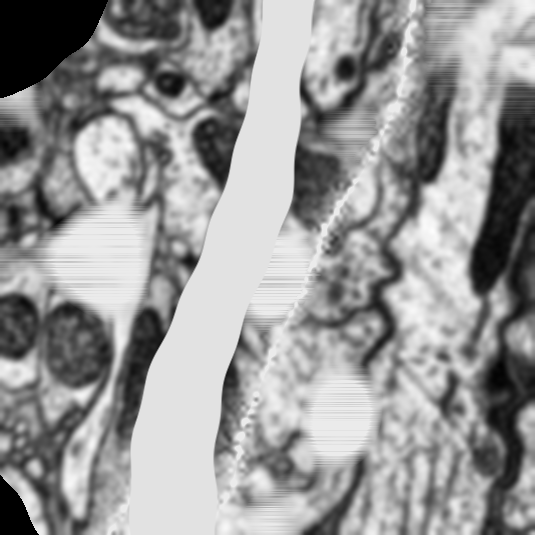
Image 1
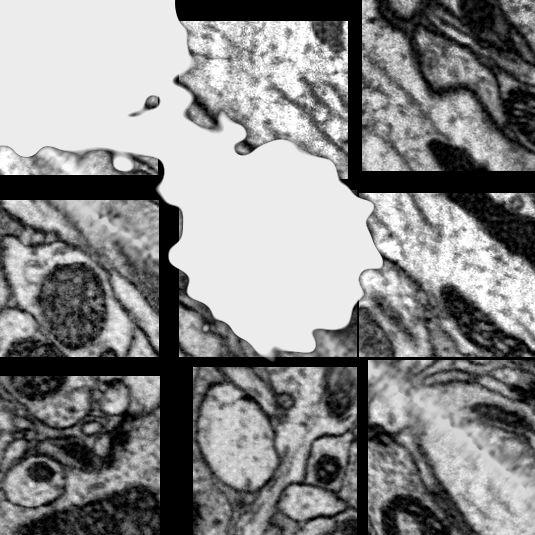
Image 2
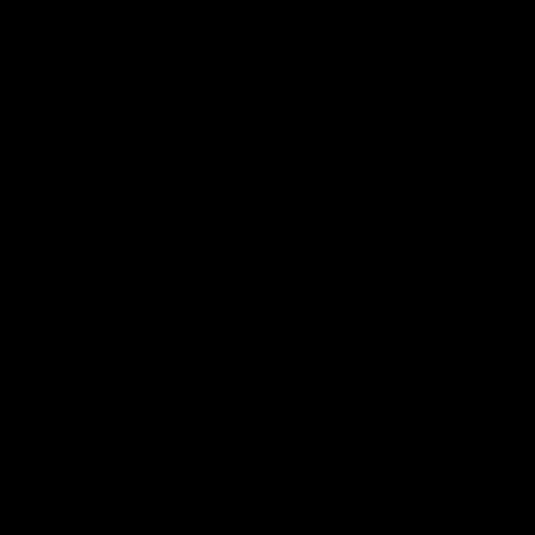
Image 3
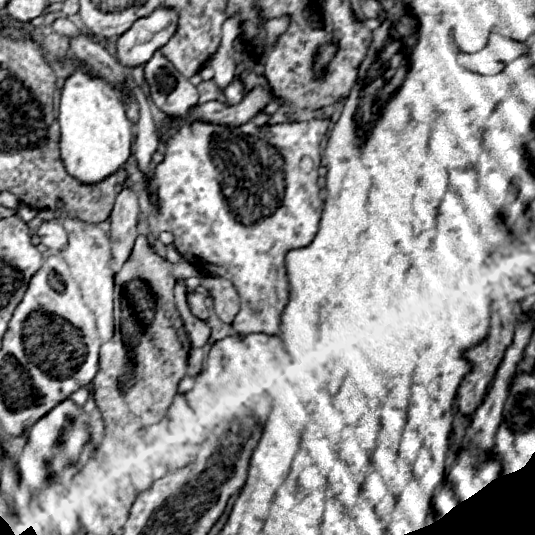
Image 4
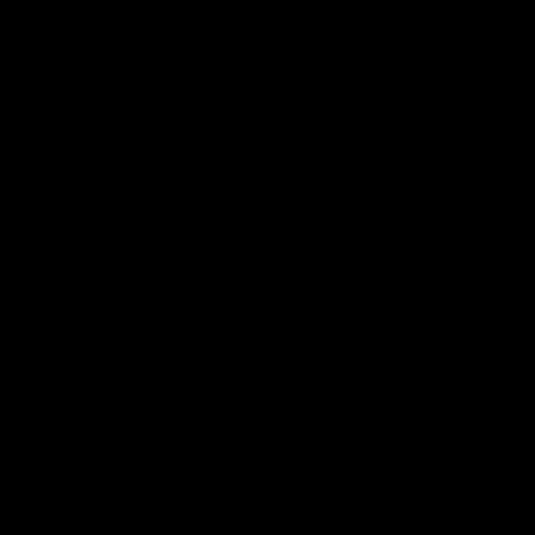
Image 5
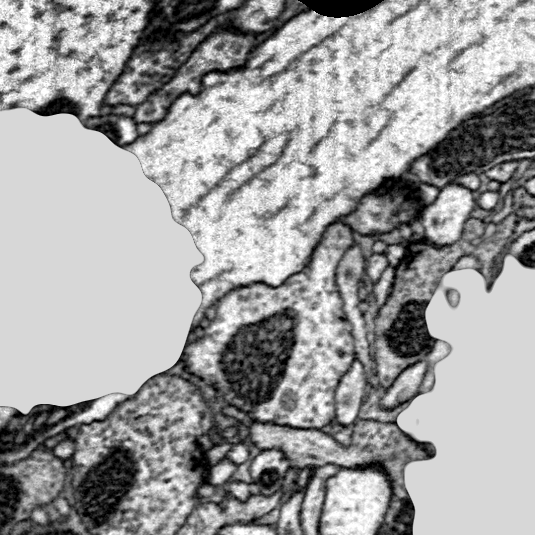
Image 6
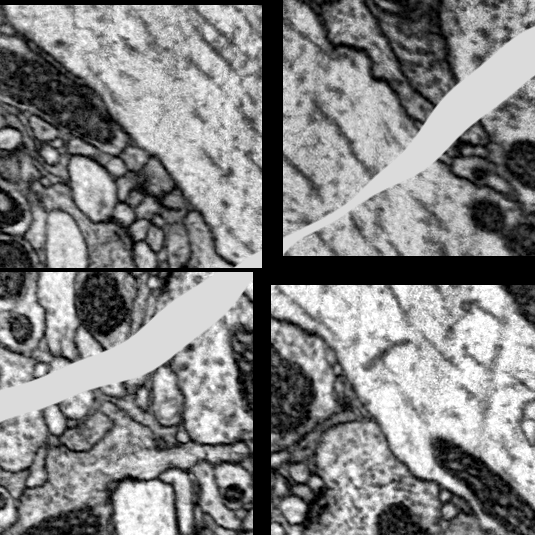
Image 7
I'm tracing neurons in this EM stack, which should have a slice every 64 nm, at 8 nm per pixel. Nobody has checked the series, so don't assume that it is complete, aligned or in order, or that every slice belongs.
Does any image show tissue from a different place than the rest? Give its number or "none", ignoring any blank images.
none

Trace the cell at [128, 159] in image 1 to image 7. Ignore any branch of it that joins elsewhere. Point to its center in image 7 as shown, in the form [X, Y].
[143, 515]

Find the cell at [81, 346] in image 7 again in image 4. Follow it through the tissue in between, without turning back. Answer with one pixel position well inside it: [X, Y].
[124, 217]

